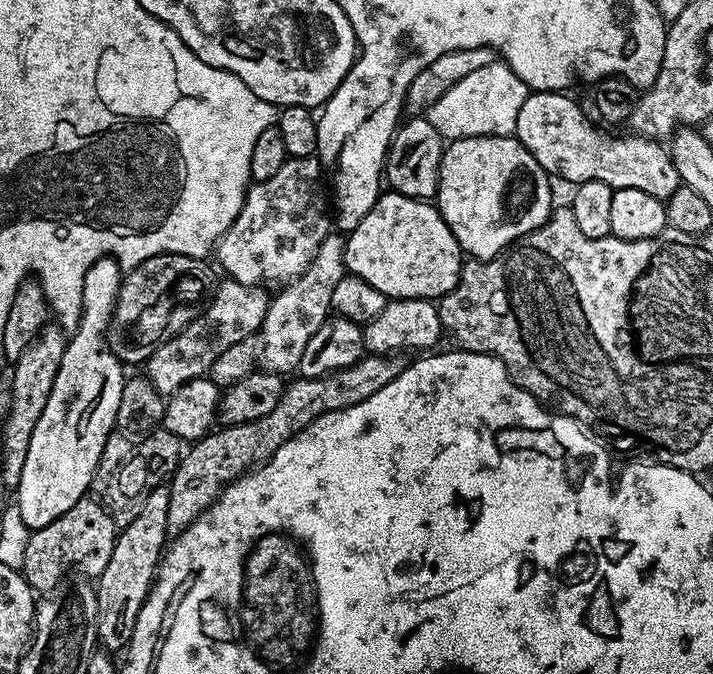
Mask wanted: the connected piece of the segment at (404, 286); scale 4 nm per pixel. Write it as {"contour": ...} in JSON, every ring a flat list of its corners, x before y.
{"contour":[[388,190,374,202,370,214,366,214,362,222,358,222,356,229,347,233,344,242,344,266,351,275,362,278,362,282,374,286,374,290,381,292,385,298,432,300,454,290,460,277,462,253,460,243,454,238,450,226,446,226,435,203,406,198,402,194]]}

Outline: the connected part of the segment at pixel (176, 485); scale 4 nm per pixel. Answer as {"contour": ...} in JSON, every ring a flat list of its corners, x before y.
{"contour":[[365,354,358,362,354,362,354,366,346,366,337,372,331,372,318,378,296,378,293,384,291,381,285,387,284,393,278,398,278,404,274,406,274,410,270,410,270,414,265,414,262,418,254,418,252,422,242,422,242,426,217,427,207,436,195,441,189,447,192,449,189,452,187,449,181,455,180,462,176,465,176,470,172,473,168,484,170,510,166,513,166,526,168,527,169,537,175,538,187,530,199,516,207,512,216,503,220,493,232,481,240,479,249,470,265,463,269,457,276,453,278,446,282,446,292,436,298,435,302,429,310,426,310,422,314,422,314,418,332,412,335,408,345,408,362,402,370,394,374,394,382,386,386,386,386,382,398,378,398,374,402,374,402,370,408,367,409,363,409,357,404,354]]}

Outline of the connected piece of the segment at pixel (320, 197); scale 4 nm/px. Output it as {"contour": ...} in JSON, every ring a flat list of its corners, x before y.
{"contour":[[316,156,289,159,272,178,255,181,248,189,244,198,242,210,217,241,216,255,226,274,242,284,261,285,268,282,287,283,300,276,302,270,313,260,318,246,332,232,332,218,326,215,328,200,326,192,320,184,322,180,322,165]]}

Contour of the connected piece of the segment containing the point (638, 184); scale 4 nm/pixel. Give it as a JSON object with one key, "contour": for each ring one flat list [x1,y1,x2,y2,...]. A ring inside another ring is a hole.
{"contour":[[533,91,529,93,527,99,524,104,519,108,518,116,517,116,517,126,515,130,515,136,518,140,522,142,524,146,532,154,534,154,534,158,538,160,538,164,542,166,545,172,553,177,560,177,568,182,570,182,572,186,580,185,588,180,594,181,602,181,604,184,608,184,608,186,614,191,618,189,638,189,643,190,646,194,650,194,651,197,656,197,659,200,667,201,669,197,674,195,680,187,682,187,680,182,680,175,678,174,678,170,674,166,674,162,671,158,671,153,667,150,667,147,660,146,661,144,657,139,653,137,645,137,639,134,627,134,628,136,610,136,600,129,596,128,586,116,585,112,570,98,566,97,565,93,562,92,538,92]]}

